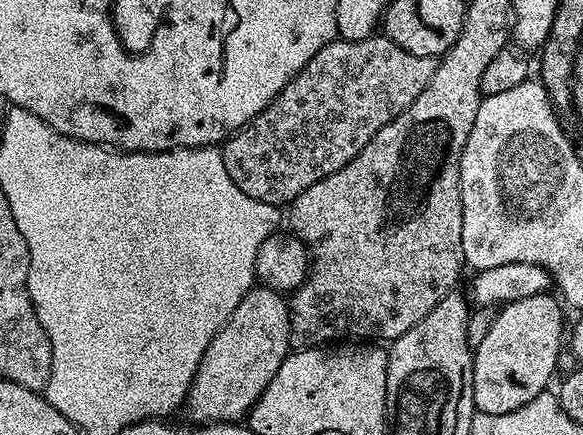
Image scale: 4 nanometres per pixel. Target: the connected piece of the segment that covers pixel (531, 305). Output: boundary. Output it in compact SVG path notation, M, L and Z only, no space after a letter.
M547 293L523 297L521 301L505 304L495 314L492 329L488 329L484 341L473 348L472 397L475 412L493 415L512 413L520 409L520 405L528 405L532 397L551 386L550 378L558 367L558 354L564 351L563 304L558 304L552 296Z

